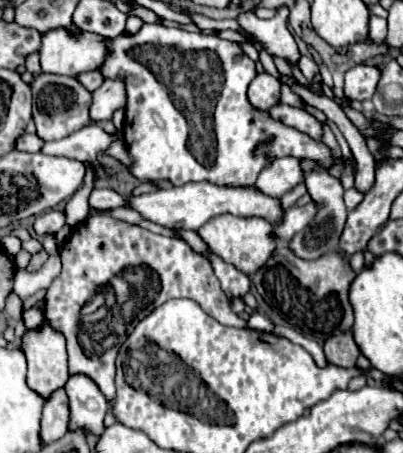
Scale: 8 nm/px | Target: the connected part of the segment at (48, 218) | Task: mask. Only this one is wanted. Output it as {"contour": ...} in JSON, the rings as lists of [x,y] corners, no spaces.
{"contour":[[[46,211],[34,221],[34,231],[38,235],[54,235],[64,227],[64,213],[62,211]]]}

